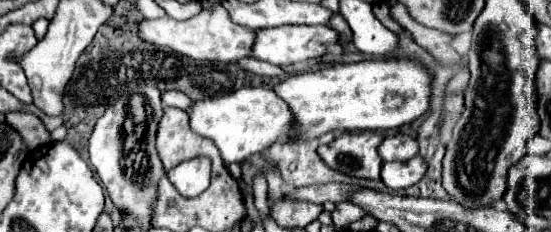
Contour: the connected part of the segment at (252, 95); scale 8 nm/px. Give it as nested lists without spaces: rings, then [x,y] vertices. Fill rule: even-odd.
[[[247,86],[225,96],[193,102],[189,112],[189,126],[195,134],[211,140],[219,148],[223,162],[231,164],[243,162],[247,156],[261,152],[279,138],[287,138],[293,120],[289,106],[285,106],[285,102],[281,102],[281,98],[277,98],[271,88]]]

